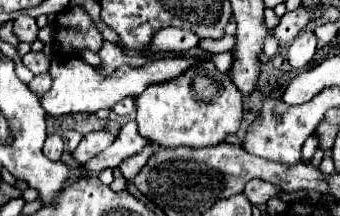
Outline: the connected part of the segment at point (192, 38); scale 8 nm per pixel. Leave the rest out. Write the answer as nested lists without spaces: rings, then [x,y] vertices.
[[[165,28],[165,30],[157,32],[157,36],[153,36],[153,40],[143,56],[153,58],[153,56],[161,56],[165,52],[181,54],[195,46],[197,46],[197,36],[193,32],[181,30],[181,28]]]

